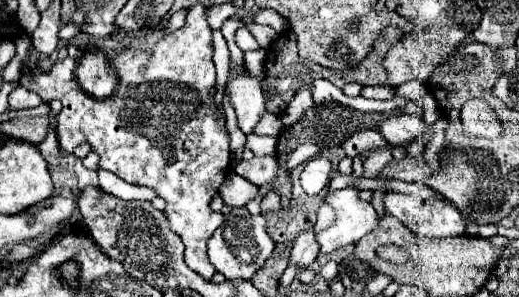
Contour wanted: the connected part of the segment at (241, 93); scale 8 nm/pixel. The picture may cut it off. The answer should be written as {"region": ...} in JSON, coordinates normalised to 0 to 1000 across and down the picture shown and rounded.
{"region":[[[466,219],[466,239],[459,239],[459,259],[447,279],[439,279],[435,306],[443,313],[447,354],[459,387],[459,428],[470,448],[486,448],[493,414],[501,407],[501,394],[513,374],[501,273],[482,259]]]}

